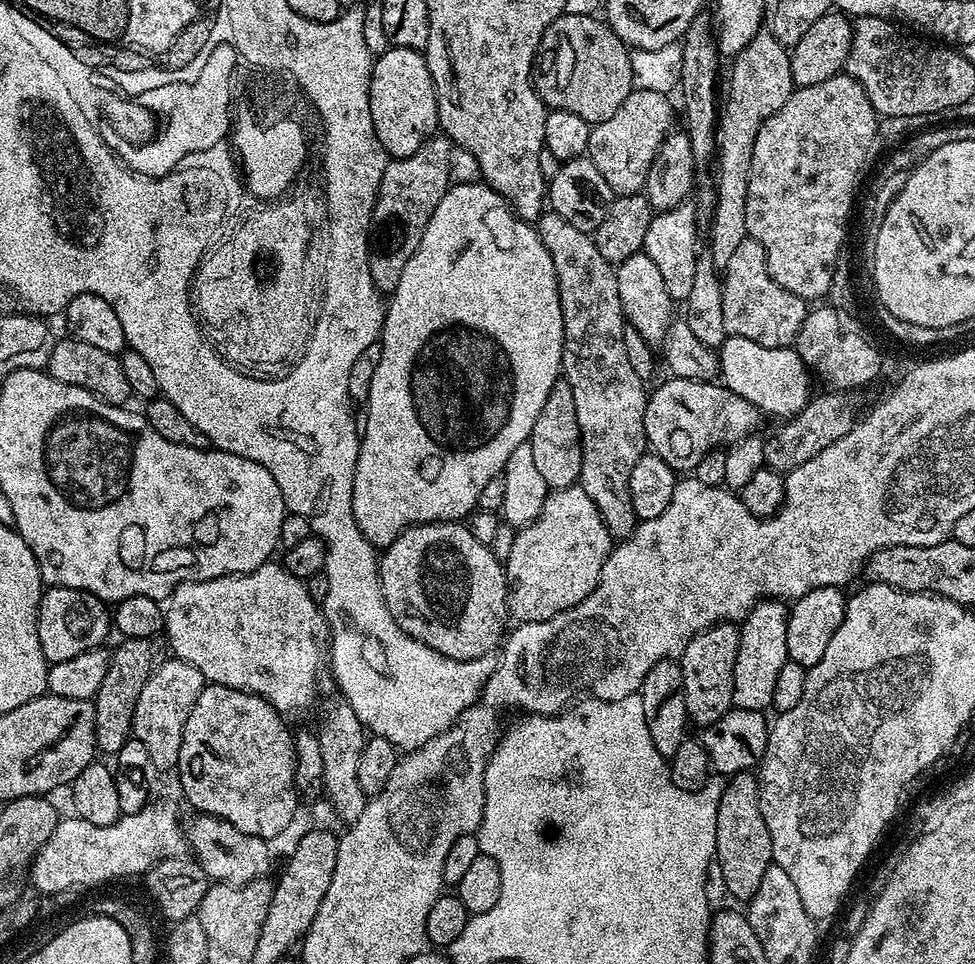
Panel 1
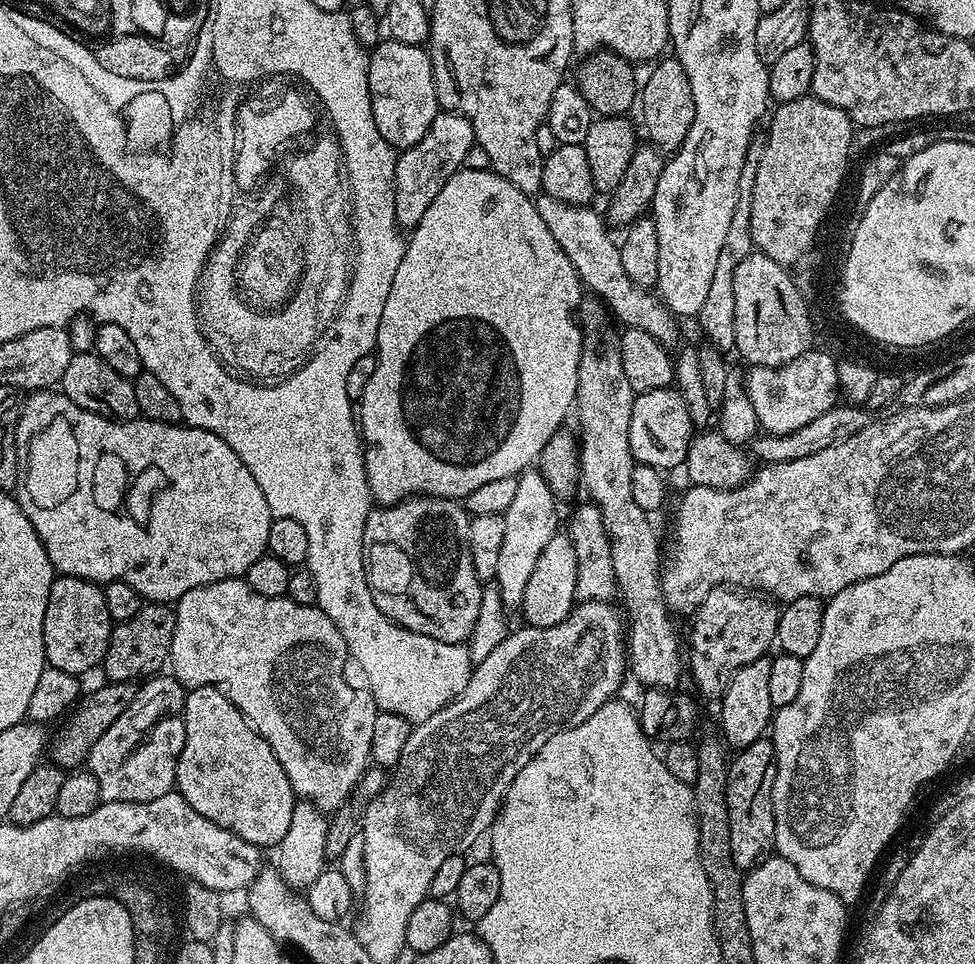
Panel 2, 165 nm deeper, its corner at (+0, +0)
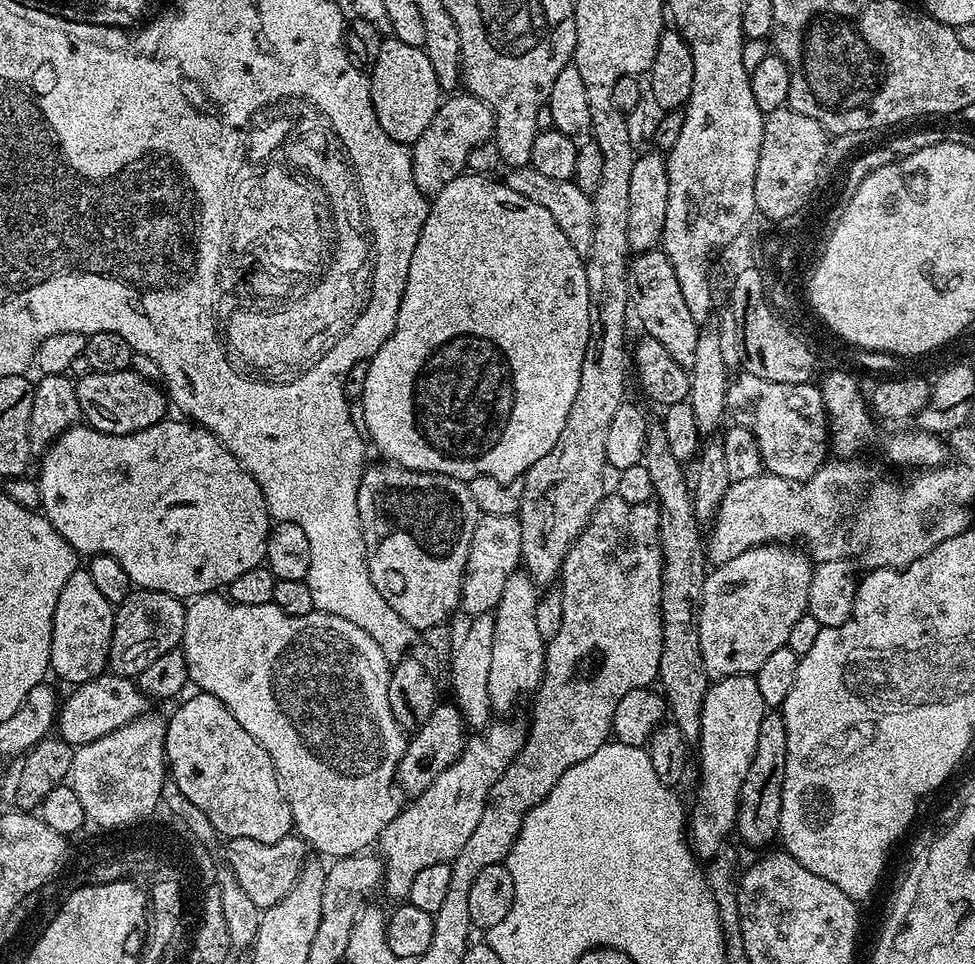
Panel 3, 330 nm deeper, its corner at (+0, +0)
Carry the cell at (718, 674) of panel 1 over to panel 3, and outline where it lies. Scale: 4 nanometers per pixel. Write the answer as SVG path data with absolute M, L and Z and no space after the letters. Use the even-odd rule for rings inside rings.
M780 542L760 544L738 554L738 558L715 565L705 575L698 614L698 646L702 646L702 666L706 666L709 681L751 676L760 669L762 662L766 662L766 658L770 658L770 654L774 654L774 650L787 645L790 630L798 618L807 613L810 578L814 571L813 561L796 548L799 547L785 546Z

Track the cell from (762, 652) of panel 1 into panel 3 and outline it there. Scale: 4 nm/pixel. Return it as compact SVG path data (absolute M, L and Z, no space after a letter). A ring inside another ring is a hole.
M755 675L731 676L708 685L708 693L702 704L702 730L698 747L700 747L700 781L696 784L696 805L690 808L686 828L690 833L690 847L701 861L707 862L717 856L725 847L724 839L733 835L736 815L742 794L742 782L750 770L754 750L758 746L758 726L762 726L765 714L762 694L758 694L758 682Z

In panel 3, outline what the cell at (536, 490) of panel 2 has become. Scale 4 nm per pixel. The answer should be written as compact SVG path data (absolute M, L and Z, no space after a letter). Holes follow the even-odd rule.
M517 570L510 574L494 613L496 625L490 665L489 702L497 713L510 711L527 692L528 695L535 693L544 677L546 642L542 634L538 634L538 625L534 619L537 599L538 585L527 571Z

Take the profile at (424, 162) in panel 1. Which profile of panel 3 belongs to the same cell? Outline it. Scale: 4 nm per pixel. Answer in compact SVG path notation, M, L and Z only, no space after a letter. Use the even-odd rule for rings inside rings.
M452 94L441 99L440 109L434 114L430 126L422 130L422 138L410 145L414 183L425 196L434 198L454 178L465 175L468 155L480 144L487 144L493 139L496 123L494 114L482 98L471 94Z

